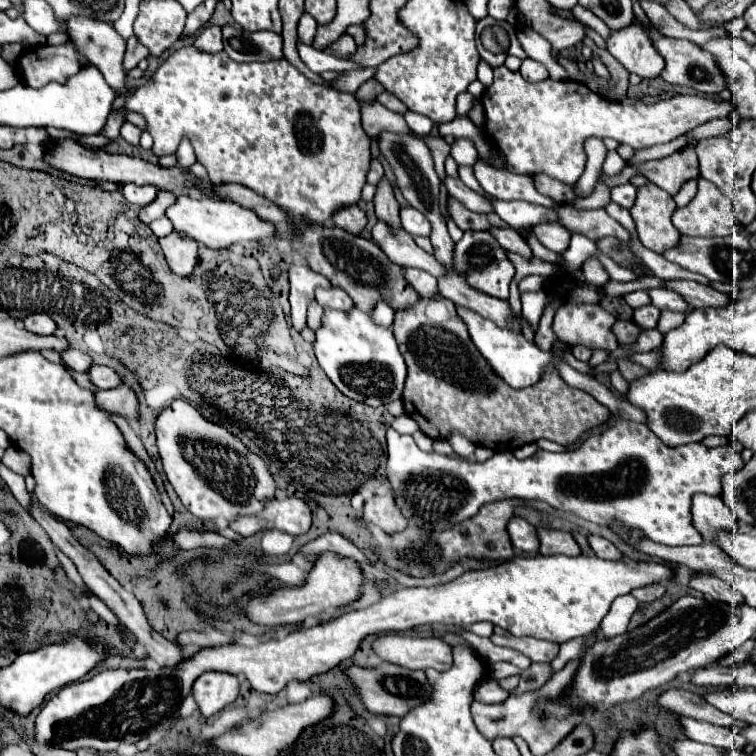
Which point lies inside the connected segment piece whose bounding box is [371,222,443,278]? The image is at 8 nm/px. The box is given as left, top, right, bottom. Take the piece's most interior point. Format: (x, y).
(402, 250)

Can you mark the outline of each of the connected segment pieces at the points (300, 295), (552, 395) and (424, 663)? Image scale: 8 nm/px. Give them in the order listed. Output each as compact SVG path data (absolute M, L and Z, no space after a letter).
M291 264L289 266L289 302L291 302L291 316L293 328L301 330L307 324L307 304L313 300L313 292L317 286L329 286L331 282L325 276L319 276L305 264Z
M441 294L431 300L419 298L413 306L397 310L393 332L397 342L401 344L401 354L409 370L405 390L403 390L405 412L411 418L415 418L423 434L427 434L433 440L447 438L453 430L457 430L465 434L469 440L473 440L475 444L493 448L497 452L511 452L511 446L515 450L539 438L553 440L557 444L567 446L567 444L573 444L583 432L609 420L609 410L603 404L599 404L587 392L567 386L555 372L547 372L537 386L523 388L517 392L511 390L507 384L503 384L503 380L499 380L491 372L487 362L481 358L477 348L473 346L465 324L455 314L455 304L451 304L451 300L443 298Z
M383 634L377 640L373 640L371 648L381 660L411 670L447 670L453 664L451 646L439 638Z

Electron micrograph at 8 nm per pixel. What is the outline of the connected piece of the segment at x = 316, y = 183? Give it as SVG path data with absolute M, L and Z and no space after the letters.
M75 16L67 22L67 32L69 32L69 38L71 42L75 44L77 52L83 54L87 58L87 62L91 62L93 66L97 66L103 74L103 78L107 80L107 84L115 90L117 96L121 96L125 100L125 108L127 110L133 110L133 112L139 112L145 116L147 120L147 130L149 134L153 136L153 152L157 156L167 156L167 154L175 154L177 152L177 146L181 142L183 136L187 136L195 148L195 154L197 154L197 162L201 162L207 172L209 172L209 180L213 184L229 184L229 182L237 182L237 184L243 184L251 190L255 190L257 194L265 196L267 200L279 204L283 210L287 210L289 214L303 214L309 218L311 224L327 224L329 218L333 216L335 210L347 206L347 204L357 204L361 200L361 188L365 186L365 176L367 176L367 170L369 170L369 162L371 162L371 154L369 154L369 146L371 146L371 140L367 138L367 134L363 132L361 128L361 108L355 100L353 94L345 94L345 92L337 92L329 86L321 86L321 84L313 84L309 78L305 78L293 64L287 62L287 58L281 58L281 60L269 60L269 62L235 62L231 60L225 52L203 52L199 48L195 48L193 44L189 46L181 46L177 48L161 66L159 70L155 72L155 80L153 84L149 86L143 86L139 88L139 102L133 102L127 86L125 86L125 74L123 74L123 54L125 54L125 40L115 32L115 28L107 22L99 22L99 20L89 20L89 18L83 18L83 16Z

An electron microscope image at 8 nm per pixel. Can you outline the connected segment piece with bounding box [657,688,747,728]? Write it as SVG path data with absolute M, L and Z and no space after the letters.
M669 688L669 690L665 690L661 696L657 696L657 704L663 706L663 708L667 708L667 710L673 710L677 714L691 716L695 720L703 720L703 722L709 722L709 724L731 726L731 728L737 728L737 726L743 728L743 726L747 726L747 724L737 724L725 712L719 712L711 704L703 702L703 698L699 698L697 694L691 694L691 692L681 690L681 688Z

